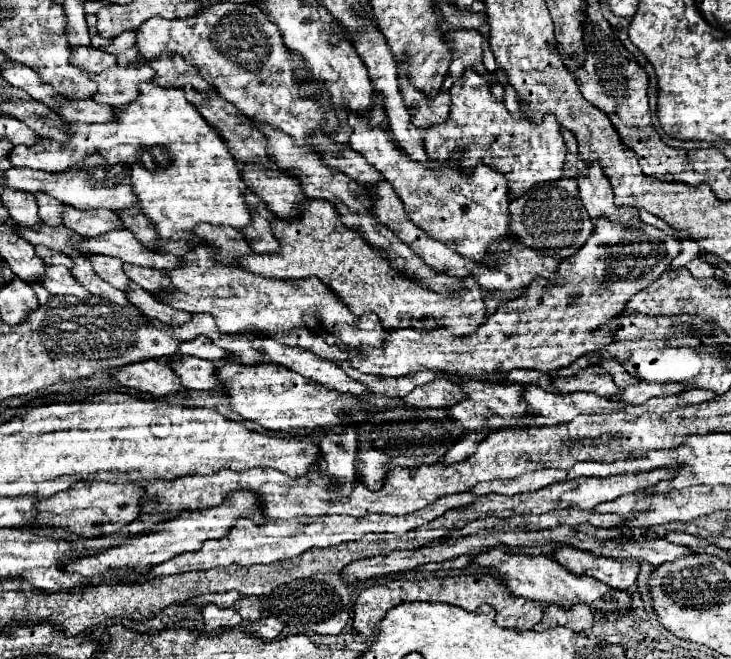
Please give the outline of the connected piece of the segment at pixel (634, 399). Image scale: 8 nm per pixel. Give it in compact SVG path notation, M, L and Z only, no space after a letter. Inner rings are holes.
M641 381L639 385L629 385L623 395L615 397L615 401L623 401L623 403L633 403L633 405L643 405L647 399L655 397L655 395L665 395L667 393L667 385L659 385L659 383L645 383Z

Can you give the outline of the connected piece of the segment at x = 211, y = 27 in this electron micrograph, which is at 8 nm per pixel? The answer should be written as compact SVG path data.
M217 3L187 19L151 17L151 21L139 25L135 33L139 55L145 59L157 59L165 49L181 55L243 115L281 129L291 135L297 145L309 145L309 133L319 131L323 121L331 129L337 125L335 113L325 109L331 105L311 97L303 99L299 95L301 85L295 81L295 67L301 65L301 57L287 51L279 29L253 3Z

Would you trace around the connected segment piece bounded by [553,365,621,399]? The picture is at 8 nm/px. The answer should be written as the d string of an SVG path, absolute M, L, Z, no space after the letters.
M589 365L573 377L557 377L553 381L553 387L555 387L555 391L559 391L563 395L575 393L575 391L593 391L607 399L621 393L621 389L613 383L611 375L603 367L597 367L597 365Z

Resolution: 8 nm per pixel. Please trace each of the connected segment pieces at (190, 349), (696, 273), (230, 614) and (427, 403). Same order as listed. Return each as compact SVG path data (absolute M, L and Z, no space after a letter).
M197 337L193 341L185 341L179 345L179 353L183 355L195 355L199 359L205 359L205 361L223 361L223 359L229 359L229 355L219 349L213 341L205 339L205 337Z
M693 259L689 265L687 265L689 273L695 277L695 279L703 279L703 277L711 277L713 275L713 267L709 263L705 263L703 259Z
M213 603L203 607L203 619L207 633L215 633L219 629L231 629L241 623L241 615L235 609L221 609Z
M443 377L443 379L437 379L437 381L429 383L429 385L413 389L403 399L409 407L415 407L415 409L425 409L425 407L447 409L447 407L463 401L463 389L459 389L457 383L451 383L449 379Z

